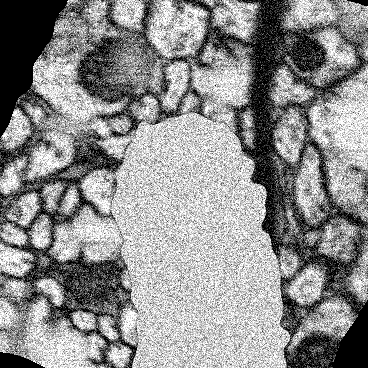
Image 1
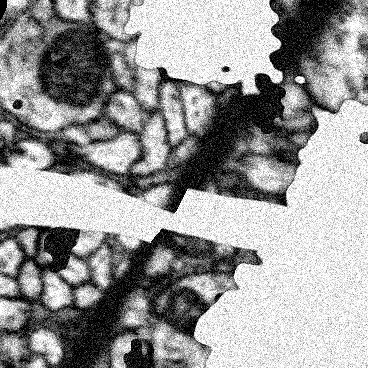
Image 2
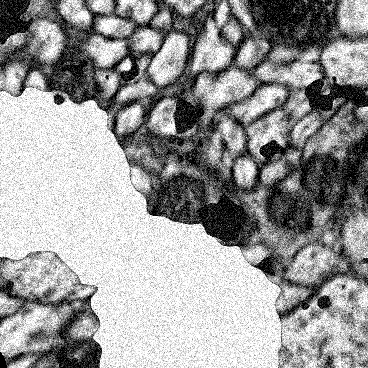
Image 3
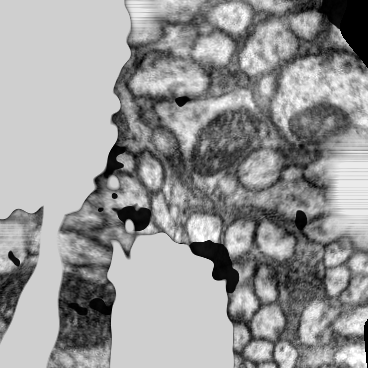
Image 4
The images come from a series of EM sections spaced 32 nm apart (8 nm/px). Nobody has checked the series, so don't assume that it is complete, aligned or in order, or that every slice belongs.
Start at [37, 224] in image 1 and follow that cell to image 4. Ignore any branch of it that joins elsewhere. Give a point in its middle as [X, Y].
[259, 352]

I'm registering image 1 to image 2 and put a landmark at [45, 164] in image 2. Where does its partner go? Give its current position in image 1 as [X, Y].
[68, 163]

